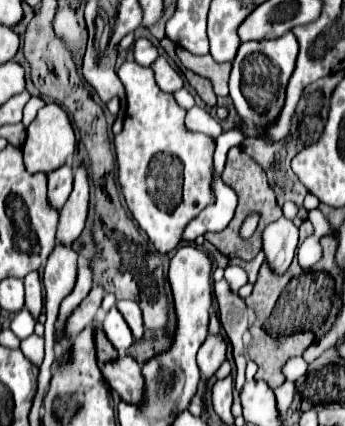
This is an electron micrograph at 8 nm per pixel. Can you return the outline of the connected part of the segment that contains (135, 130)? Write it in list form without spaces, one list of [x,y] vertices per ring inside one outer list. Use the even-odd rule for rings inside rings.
[[[124,62],[118,68],[118,78],[122,80],[128,96],[124,128],[114,138],[118,180],[128,210],[132,212],[138,226],[148,234],[150,242],[156,246],[158,252],[168,254],[182,242],[182,228],[186,228],[186,224],[190,224],[190,220],[194,220],[194,216],[198,216],[214,200],[210,182],[212,182],[212,154],[216,144],[210,136],[186,128],[184,124],[186,110],[178,106],[174,94],[166,94],[158,88],[150,68],[144,68],[134,62]],[[158,152],[174,154],[182,162],[182,198],[178,202],[174,200],[166,202],[164,204],[166,210],[154,202],[146,184],[150,158]]]

